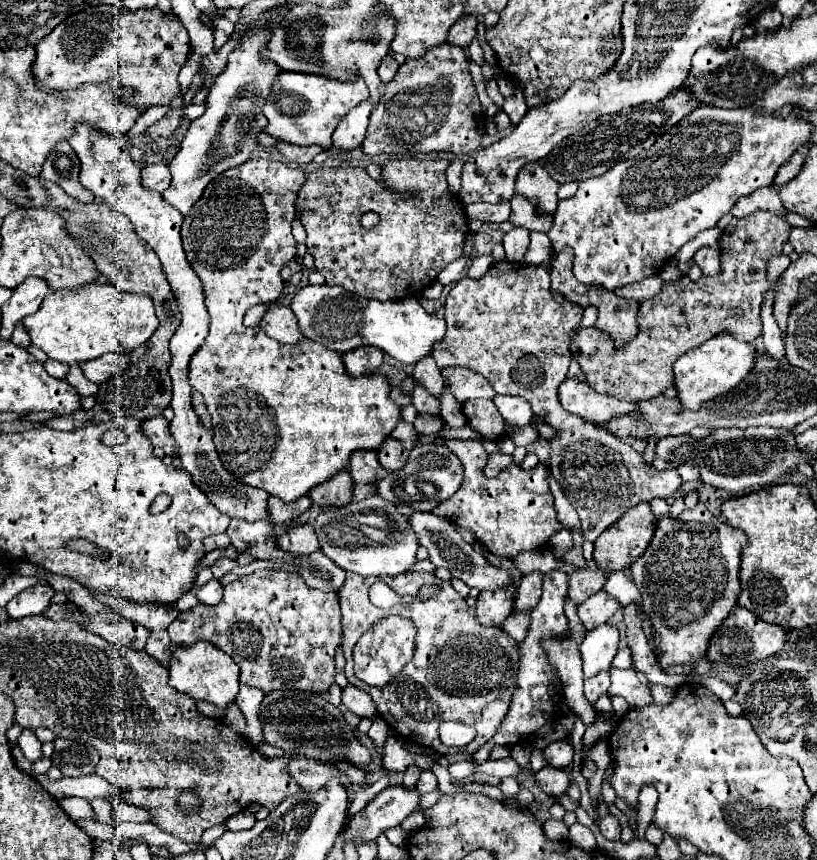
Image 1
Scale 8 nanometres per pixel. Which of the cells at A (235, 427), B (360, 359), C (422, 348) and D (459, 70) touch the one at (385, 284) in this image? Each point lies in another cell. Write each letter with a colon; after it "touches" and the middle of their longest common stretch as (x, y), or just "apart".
A: touches (298, 194)
B: apart
C: touches (370, 297)
D: touches (407, 157)

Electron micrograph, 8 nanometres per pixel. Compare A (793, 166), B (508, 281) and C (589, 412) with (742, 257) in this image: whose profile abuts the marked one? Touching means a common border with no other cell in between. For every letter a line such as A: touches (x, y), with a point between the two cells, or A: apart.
A: apart
B: touches (570, 350)
C: touches (609, 395)

